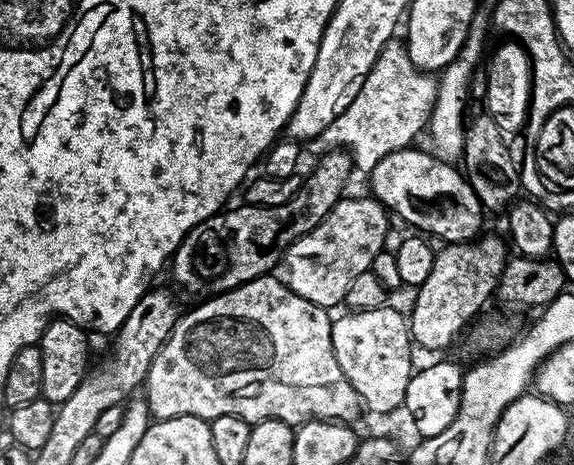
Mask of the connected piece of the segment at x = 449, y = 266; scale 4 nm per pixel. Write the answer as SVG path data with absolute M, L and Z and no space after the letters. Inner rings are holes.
M484 234L475 240L468 241L467 244L445 243L443 245L444 249L441 247L439 251L437 251L436 257L434 258L434 267L431 268L430 274L426 278L426 282L422 282L419 288L415 289L414 296L416 296L416 301L414 301L412 304L412 316L410 312L410 331L412 334L413 341L415 341L415 343L419 345L419 347L421 344L422 347L429 348L429 350L432 352L438 351L439 348L450 347L451 344L455 342L456 335L458 335L459 332L462 331L464 327L466 327L465 329L467 329L469 325L471 325L473 321L475 321L477 317L481 315L480 307L482 307L483 304L486 303L488 299L490 298L493 299L496 290L496 285L499 284L500 282L500 275L502 274L504 265L507 264L510 259L509 245L505 243L505 241L504 244L502 241L499 240L498 237L487 236L487 234Z

